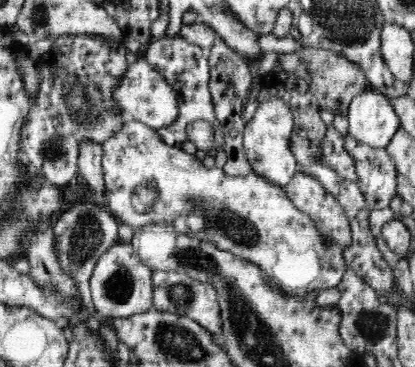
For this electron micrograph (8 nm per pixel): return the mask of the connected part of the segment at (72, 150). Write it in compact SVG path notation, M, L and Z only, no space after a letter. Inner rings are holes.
M96 34L63 35L53 40L51 49L37 59L40 75L40 89L35 97L34 107L29 108L27 124L22 125L24 156L36 173L43 173L44 179L54 185L66 185L78 176L77 159L82 138L90 138L104 145L114 131L119 130L127 118L123 115L107 115L107 107L113 105L112 93L118 87L122 73L126 71L126 50L123 41ZM80 82L86 86L90 100L94 102L92 118L100 119L94 124L78 124L65 107L69 86Z

